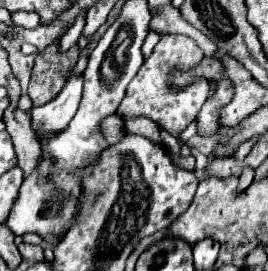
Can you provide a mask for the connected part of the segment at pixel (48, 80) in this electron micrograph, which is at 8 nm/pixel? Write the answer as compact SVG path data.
M56 43L46 49L46 55L40 55L40 63L34 63L32 79L28 87L28 95L34 107L52 101L52 97L60 93L60 89L72 77L72 69L78 61L78 53L80 53L78 45L74 45L66 53L58 53L58 43Z

